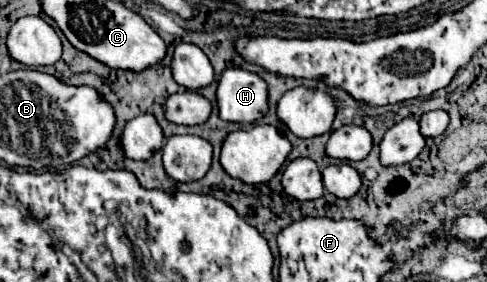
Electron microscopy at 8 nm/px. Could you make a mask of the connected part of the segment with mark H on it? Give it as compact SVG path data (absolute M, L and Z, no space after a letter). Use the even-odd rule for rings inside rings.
M226 68L218 80L216 100L222 120L252 124L268 112L268 84L256 72Z

